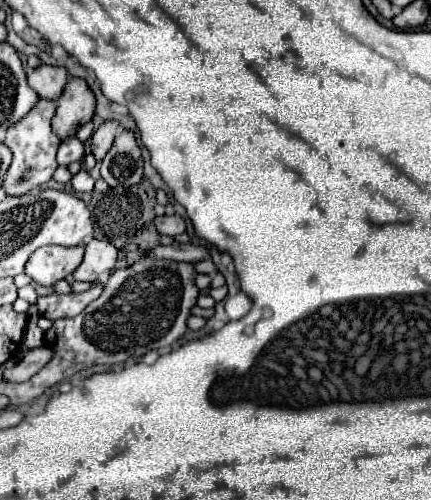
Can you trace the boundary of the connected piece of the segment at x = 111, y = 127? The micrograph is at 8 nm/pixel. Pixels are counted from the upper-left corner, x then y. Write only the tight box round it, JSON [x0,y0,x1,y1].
[91,120,119,160]

